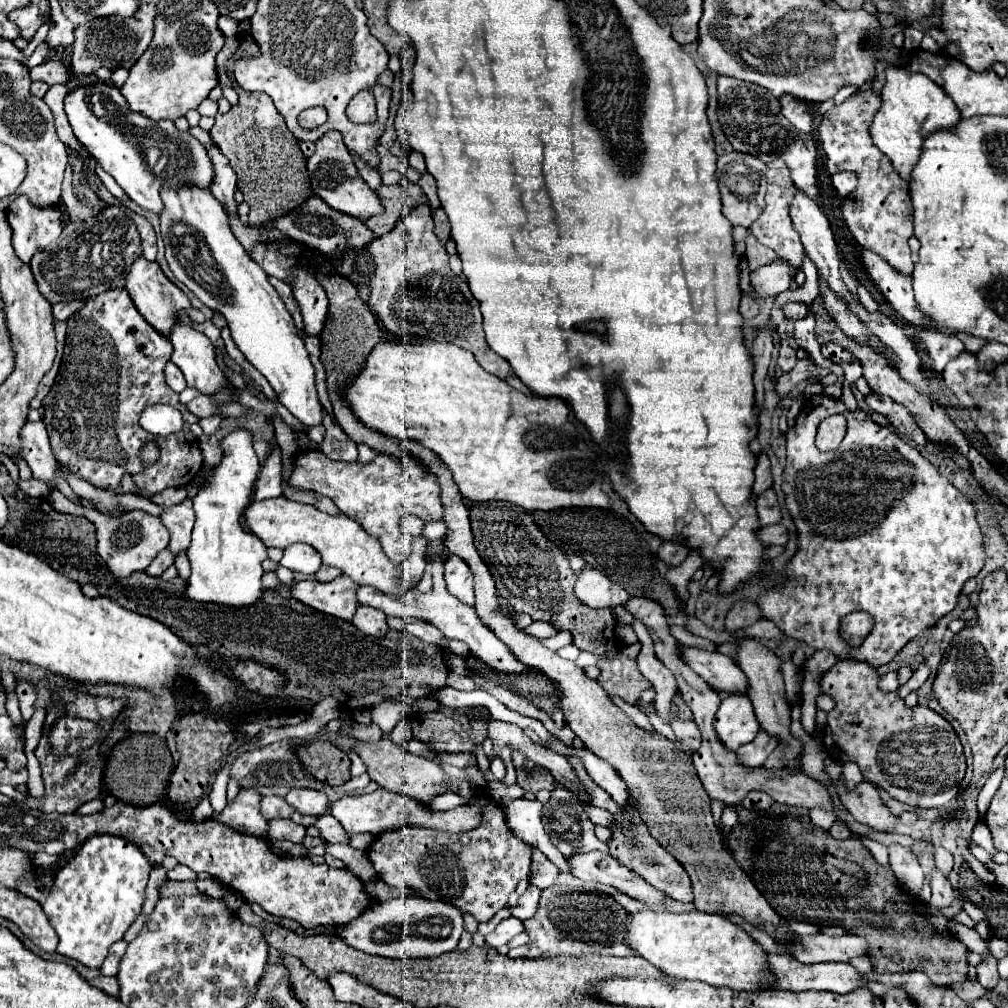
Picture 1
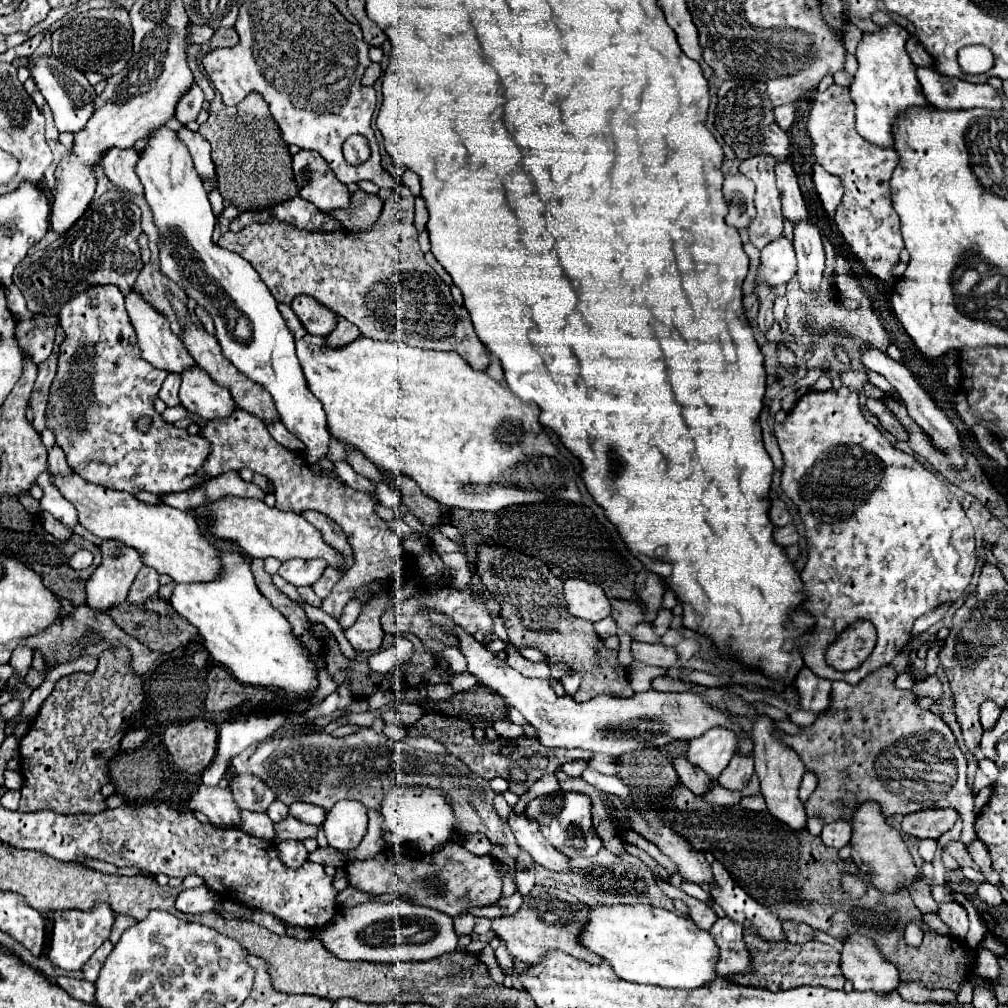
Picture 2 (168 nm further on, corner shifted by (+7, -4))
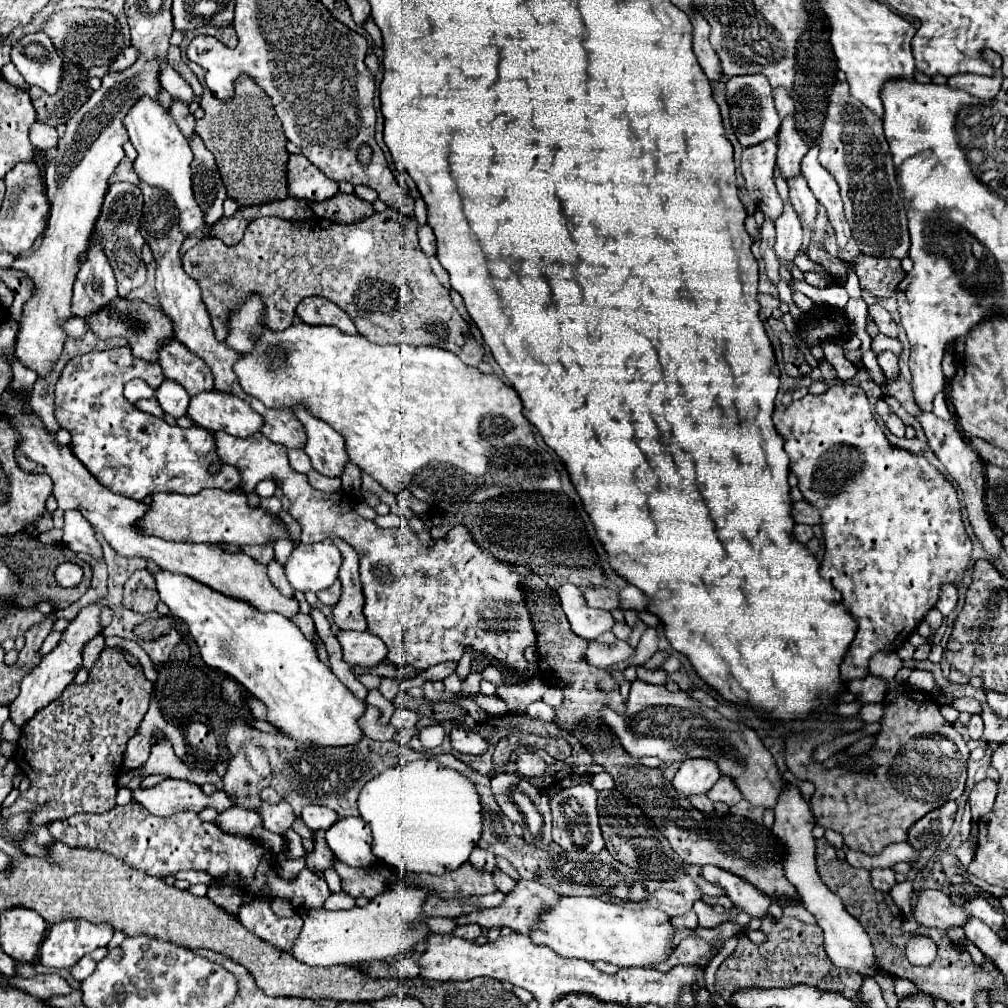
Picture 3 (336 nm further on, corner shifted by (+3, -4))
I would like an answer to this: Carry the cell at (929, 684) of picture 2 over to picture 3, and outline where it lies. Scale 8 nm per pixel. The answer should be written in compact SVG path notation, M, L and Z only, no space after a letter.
M954 698L952 700L952 706L956 708L956 710L960 710L960 712L968 712L968 714L980 714L980 710L982 710L982 706L980 706L980 702L978 700L974 700L974 698Z

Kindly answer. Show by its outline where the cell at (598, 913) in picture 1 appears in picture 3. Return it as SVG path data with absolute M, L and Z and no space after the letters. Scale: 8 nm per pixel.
M518 880L518 886L506 896L504 904L498 908L482 908L476 910L472 914L460 916L456 918L458 924L478 924L482 928L512 928L518 934L530 934L530 928L534 928L534 920L538 920L538 912L542 912L542 908L552 908L554 904L558 904L560 894L556 894L552 888L542 886L538 882L528 882L528 880Z

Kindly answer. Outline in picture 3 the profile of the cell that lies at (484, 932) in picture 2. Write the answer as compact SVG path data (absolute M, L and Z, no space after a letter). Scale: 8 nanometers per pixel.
M468 924L468 926L458 926L454 930L454 936L460 936L464 940L476 940L482 934L482 928L478 924Z

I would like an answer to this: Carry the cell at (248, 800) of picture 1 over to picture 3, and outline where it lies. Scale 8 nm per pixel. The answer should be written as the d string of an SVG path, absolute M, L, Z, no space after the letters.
M166 778L164 782L146 790L138 788L132 792L132 796L136 802L140 802L156 816L172 816L182 810L202 812L208 806L216 808L216 812L220 814L226 808L232 808L232 800L224 790L216 790L214 794L204 794L198 784L176 778Z

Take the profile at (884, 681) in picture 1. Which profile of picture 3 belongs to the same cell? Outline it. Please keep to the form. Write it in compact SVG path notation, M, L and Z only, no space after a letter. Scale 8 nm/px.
M912 670L910 678L908 678L908 684L914 688L914 690L920 690L920 692L932 692L934 688L934 678L930 672L924 672L924 670Z

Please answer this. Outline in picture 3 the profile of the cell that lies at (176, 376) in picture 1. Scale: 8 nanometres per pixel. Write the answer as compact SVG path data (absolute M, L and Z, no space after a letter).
M164 380L162 386L156 390L156 398L158 398L158 402L166 414L170 414L174 418L186 416L190 396L188 396L186 388L182 388L178 382Z

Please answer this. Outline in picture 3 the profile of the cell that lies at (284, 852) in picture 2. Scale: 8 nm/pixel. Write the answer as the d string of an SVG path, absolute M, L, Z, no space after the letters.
M302 856L302 858L286 858L286 860L280 864L278 874L280 874L282 878L290 880L290 878L296 878L304 866L306 866L306 856Z

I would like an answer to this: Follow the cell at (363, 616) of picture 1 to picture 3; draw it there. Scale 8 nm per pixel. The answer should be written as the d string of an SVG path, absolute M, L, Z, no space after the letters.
M364 630L364 632L338 632L336 638L342 646L344 660L348 664L360 664L360 666L372 668L372 666L378 666L384 660L384 656L388 654L382 640L368 630Z

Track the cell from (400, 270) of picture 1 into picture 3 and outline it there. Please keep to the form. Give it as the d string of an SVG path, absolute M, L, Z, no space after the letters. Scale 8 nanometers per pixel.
M412 202L404 204L402 208L386 208L384 212L376 212L374 216L370 216L370 218L366 218L366 220L362 220L362 222L356 222L356 224L332 224L332 222L328 222L328 220L324 220L324 218L320 218L320 220L318 220L318 218L312 218L312 220L306 220L306 222L282 220L282 218L256 218L256 220L252 220L252 224L246 228L244 238L242 238L238 244L226 246L226 244L224 244L222 240L218 240L218 238L206 238L206 240L200 240L192 250L188 250L188 252L184 254L184 258L182 258L182 262L184 262L186 270L188 270L188 274L190 274L194 280L198 280L198 284L200 284L200 288L202 288L202 300L204 300L204 304L206 304L206 308L208 308L208 314L210 314L212 326L214 326L214 334L216 334L216 338L218 338L220 342L226 338L226 332L228 332L228 330L226 330L226 318L228 318L230 308L234 306L234 302L236 302L238 298L242 298L242 296L246 296L246 294L250 294L250 292L260 292L260 294L262 294L262 298L264 298L264 302L266 302L266 316L268 316L268 318L266 318L266 326L268 326L270 330L278 330L278 332L282 332L282 330L286 330L286 328L292 326L294 310L296 310L296 306L298 306L298 302L300 302L302 298L308 298L308 296L322 296L322 298L334 302L336 306L340 306L340 308L352 318L352 322L356 324L358 332L360 332L364 338L368 338L370 342L374 342L374 344L412 344L412 346L428 344L428 346L438 346L438 348L444 348L444 350L454 352L464 364L468 364L468 366L478 366L478 364L482 362L486 350L484 350L484 346L472 336L468 322L466 322L466 320L460 316L460 312L454 308L454 304L452 304L452 300L450 300L450 296L448 296L448 290L446 290L446 288L438 282L438 278L434 276L434 272L432 272L432 268L430 268L430 264L428 264L428 258L426 258L426 254L422 252L422 248L420 248L420 244L418 244L416 228L418 228L418 222L416 222L414 212L412 212Z

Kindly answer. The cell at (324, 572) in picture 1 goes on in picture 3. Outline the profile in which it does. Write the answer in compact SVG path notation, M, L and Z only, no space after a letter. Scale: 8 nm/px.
M336 580L330 588L320 590L318 592L318 598L320 598L320 602L324 602L328 606L334 606L340 600L340 590L342 590L342 584L340 584L340 580Z

